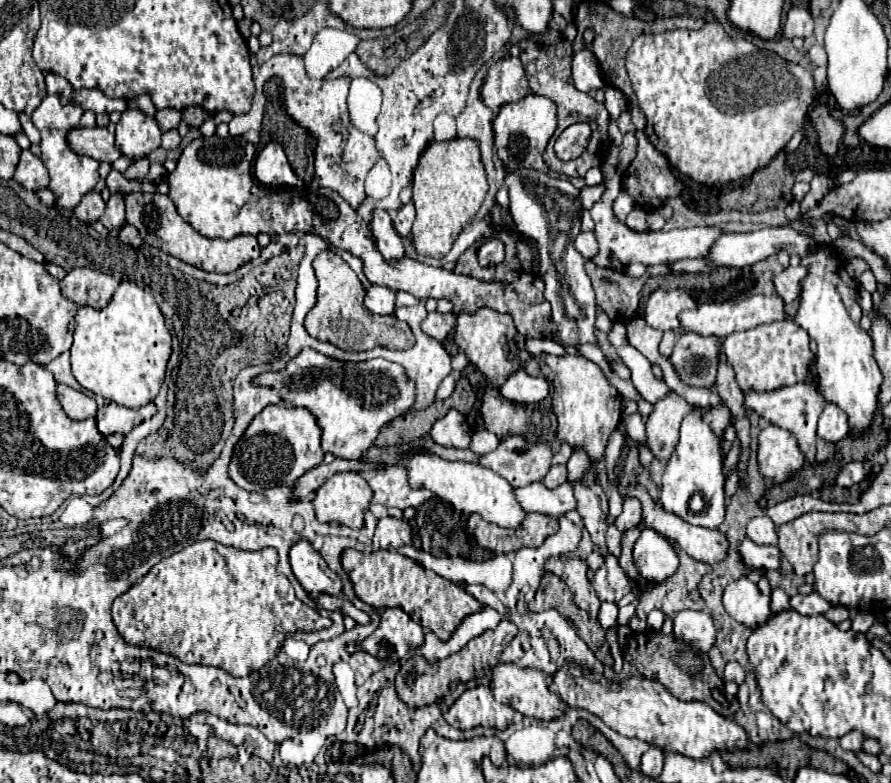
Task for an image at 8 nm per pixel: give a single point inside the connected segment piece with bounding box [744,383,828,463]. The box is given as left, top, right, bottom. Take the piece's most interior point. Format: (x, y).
(797, 407)

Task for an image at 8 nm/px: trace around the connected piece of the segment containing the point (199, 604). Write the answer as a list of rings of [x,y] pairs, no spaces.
[[[196,541],[190,547],[156,563],[140,581],[122,593],[112,605],[112,619],[120,635],[130,645],[150,647],[178,657],[190,665],[220,667],[234,677],[246,677],[268,663],[282,641],[296,629],[316,631],[332,625],[316,609],[296,599],[290,581],[276,571],[276,551],[272,547],[260,551],[238,551],[216,541]]]

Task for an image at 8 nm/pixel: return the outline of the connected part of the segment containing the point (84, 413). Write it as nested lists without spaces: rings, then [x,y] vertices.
[[[58,385],[56,393],[58,393],[58,401],[60,401],[64,413],[66,413],[70,419],[96,417],[97,403],[92,397],[88,397],[86,393],[74,391],[74,389],[68,387],[68,385]]]

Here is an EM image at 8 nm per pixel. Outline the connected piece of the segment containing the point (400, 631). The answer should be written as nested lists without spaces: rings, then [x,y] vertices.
[[[384,609],[384,613],[380,615],[378,629],[364,641],[348,643],[346,651],[364,651],[384,661],[398,661],[408,653],[408,649],[418,647],[422,643],[424,631],[418,623],[410,619],[408,613],[404,613],[402,609]]]

